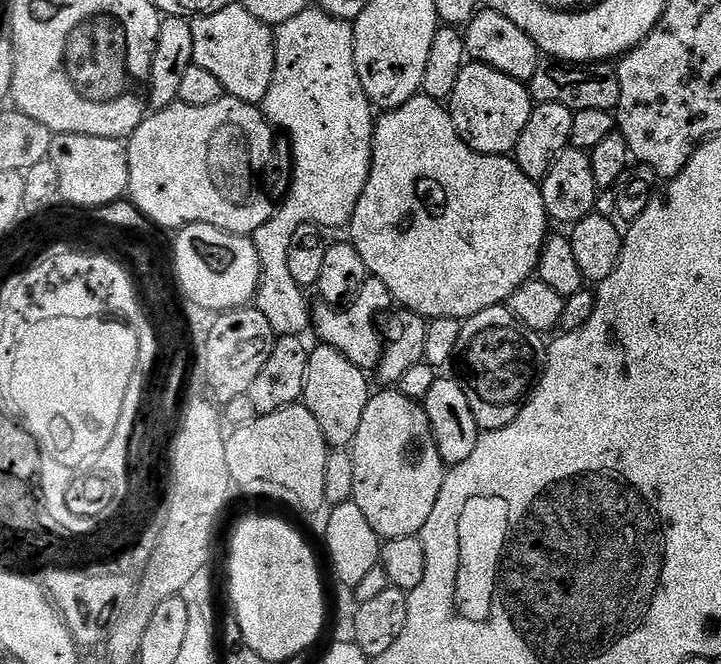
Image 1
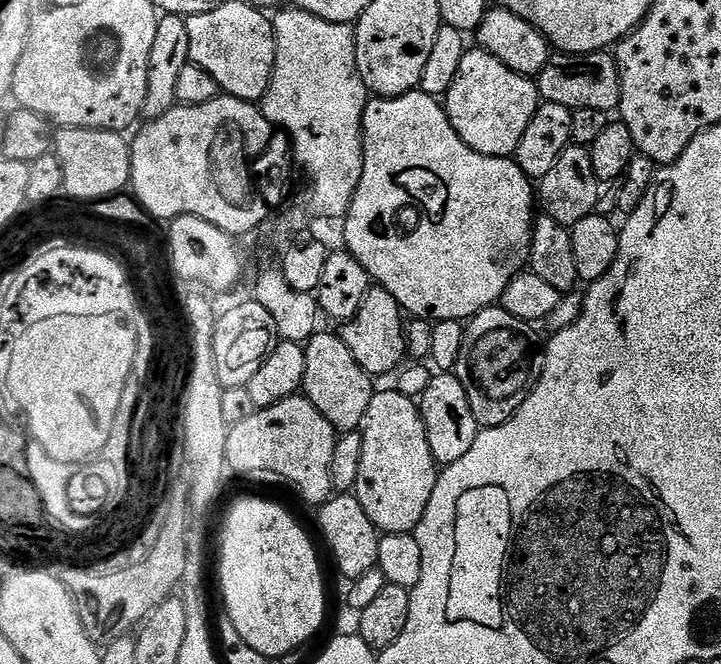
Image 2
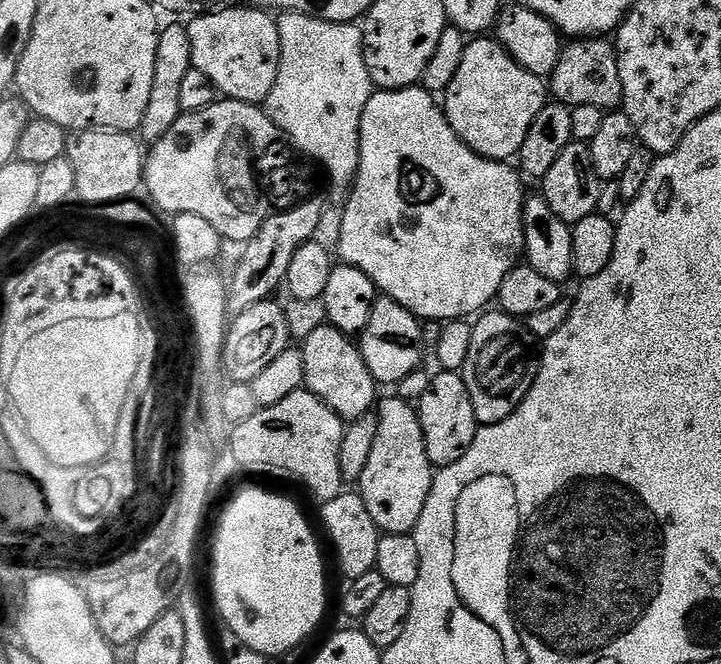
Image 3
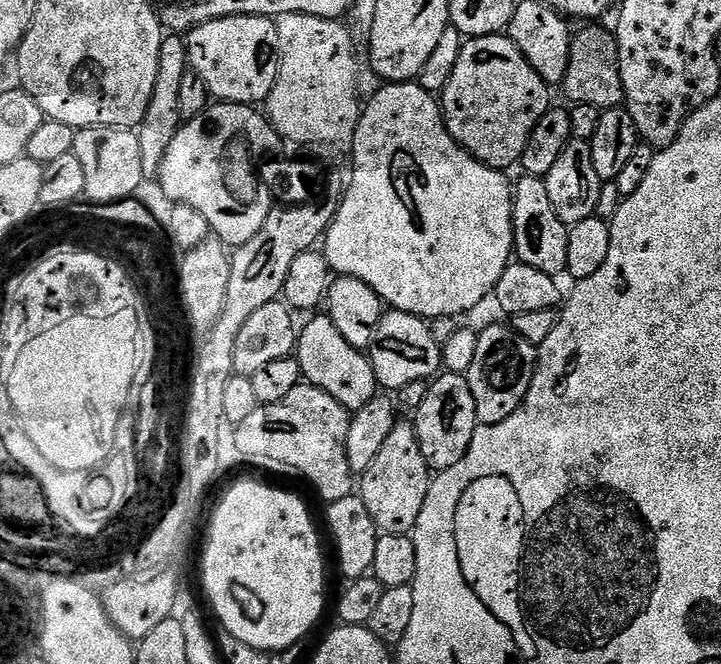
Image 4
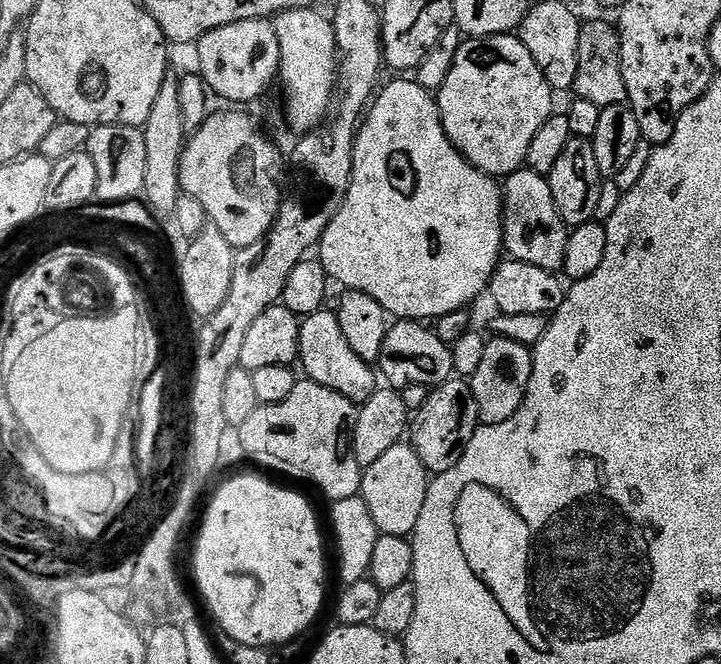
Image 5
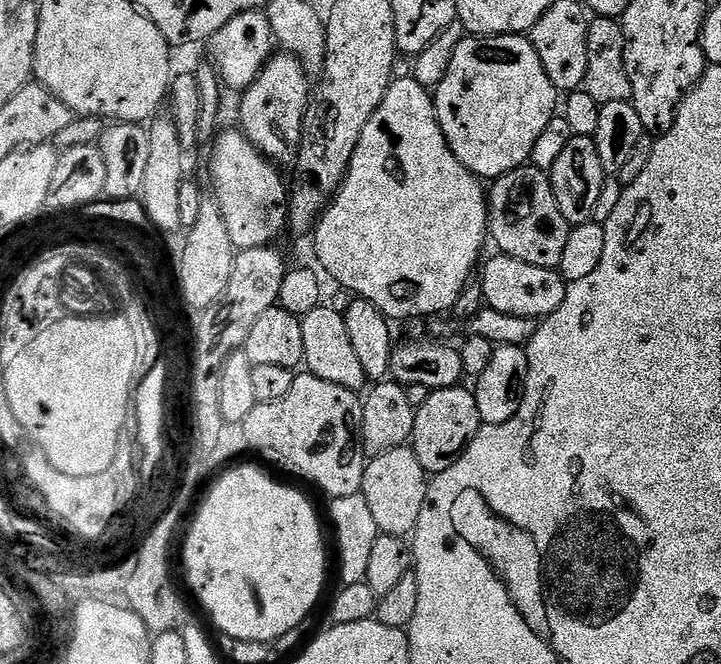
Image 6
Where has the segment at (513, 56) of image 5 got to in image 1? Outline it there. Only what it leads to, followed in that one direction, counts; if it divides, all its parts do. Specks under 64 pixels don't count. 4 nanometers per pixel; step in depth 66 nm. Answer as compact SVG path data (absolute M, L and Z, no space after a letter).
M465 63L450 101L452 121L458 134L475 152L487 156L507 156L515 153L518 138L530 122L534 107L527 83L515 80L485 64Z

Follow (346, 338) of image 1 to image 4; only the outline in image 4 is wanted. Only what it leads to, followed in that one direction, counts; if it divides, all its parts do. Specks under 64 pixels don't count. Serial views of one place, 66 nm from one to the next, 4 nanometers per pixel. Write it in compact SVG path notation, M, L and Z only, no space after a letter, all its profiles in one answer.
M385 311L378 322L376 339L370 349L372 369L376 375L377 385L389 393L399 393L402 386L410 386L410 382L419 380L431 381L441 371L441 341L432 333L433 325L423 316L415 316L409 312Z

